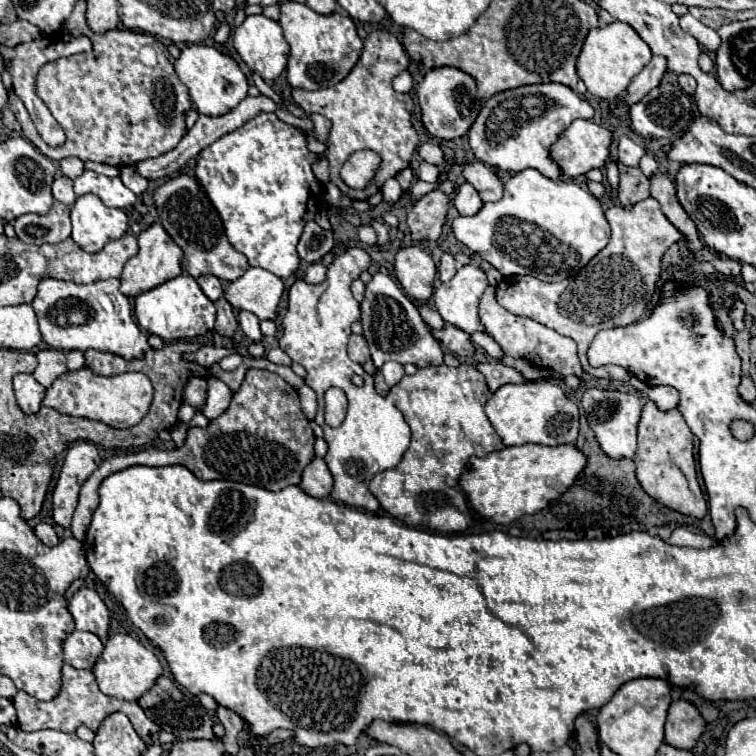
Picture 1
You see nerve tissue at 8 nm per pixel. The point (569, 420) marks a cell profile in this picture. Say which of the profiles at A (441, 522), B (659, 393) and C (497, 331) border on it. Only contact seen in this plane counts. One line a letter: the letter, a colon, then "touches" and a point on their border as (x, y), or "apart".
A: touches (491, 422)
B: apart
C: touches (536, 381)

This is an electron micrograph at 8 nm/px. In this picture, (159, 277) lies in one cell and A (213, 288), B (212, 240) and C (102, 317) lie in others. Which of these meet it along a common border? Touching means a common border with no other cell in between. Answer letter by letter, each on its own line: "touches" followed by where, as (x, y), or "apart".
A: apart
B: touches (174, 242)
C: touches (122, 293)

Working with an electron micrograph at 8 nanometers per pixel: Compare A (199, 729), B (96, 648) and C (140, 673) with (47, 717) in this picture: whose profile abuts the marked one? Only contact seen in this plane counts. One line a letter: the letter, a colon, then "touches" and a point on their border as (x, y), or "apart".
A: touches (147, 716)
B: touches (76, 668)
C: touches (108, 694)

